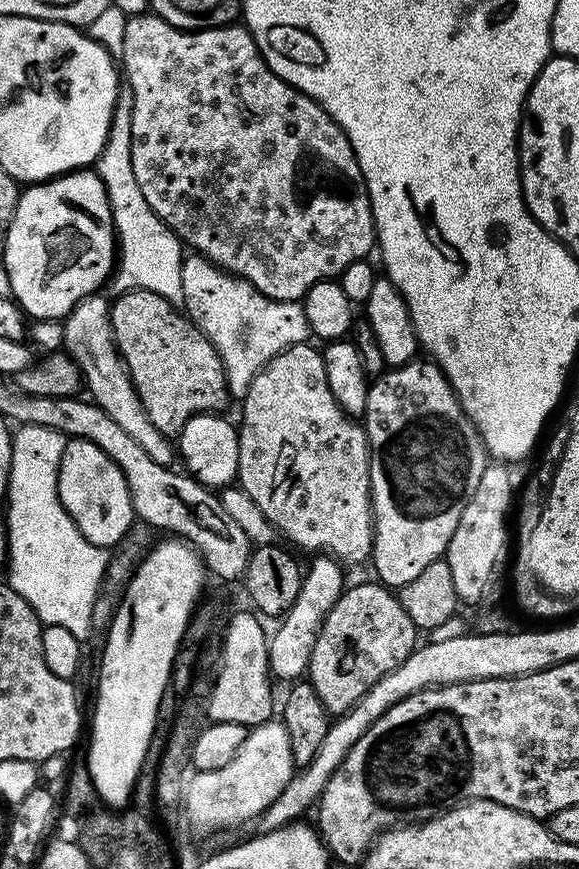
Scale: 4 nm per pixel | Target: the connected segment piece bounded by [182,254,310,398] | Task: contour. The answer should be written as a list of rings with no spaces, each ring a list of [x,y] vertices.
[[[199,254],[185,255],[182,266],[183,311],[218,350],[228,391],[242,398],[254,378],[269,362],[290,346],[305,343],[310,333],[303,303],[266,298],[253,284],[239,279]]]

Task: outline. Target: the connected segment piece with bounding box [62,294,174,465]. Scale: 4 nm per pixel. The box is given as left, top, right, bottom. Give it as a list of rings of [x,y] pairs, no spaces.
[[[104,294],[86,297],[72,307],[72,311],[63,317],[62,323],[64,325],[63,347],[80,367],[86,392],[88,388],[87,395],[99,408],[106,410],[106,414],[110,414],[110,418],[114,418],[114,422],[118,422],[118,426],[122,426],[122,430],[126,430],[126,434],[130,434],[130,438],[134,438],[134,442],[138,442],[138,446],[142,446],[142,450],[146,450],[146,454],[150,454],[154,462],[171,465],[172,456],[174,460],[173,441],[164,436],[158,430],[158,426],[154,426],[154,422],[150,422],[134,390],[128,368],[124,365],[124,358],[116,349],[109,297]]]

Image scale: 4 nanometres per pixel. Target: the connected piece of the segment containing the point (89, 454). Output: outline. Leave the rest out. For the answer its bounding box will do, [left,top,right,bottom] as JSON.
[59,438,136,550]

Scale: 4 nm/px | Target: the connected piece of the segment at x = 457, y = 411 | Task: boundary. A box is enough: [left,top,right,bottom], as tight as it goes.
[362,358,490,590]

